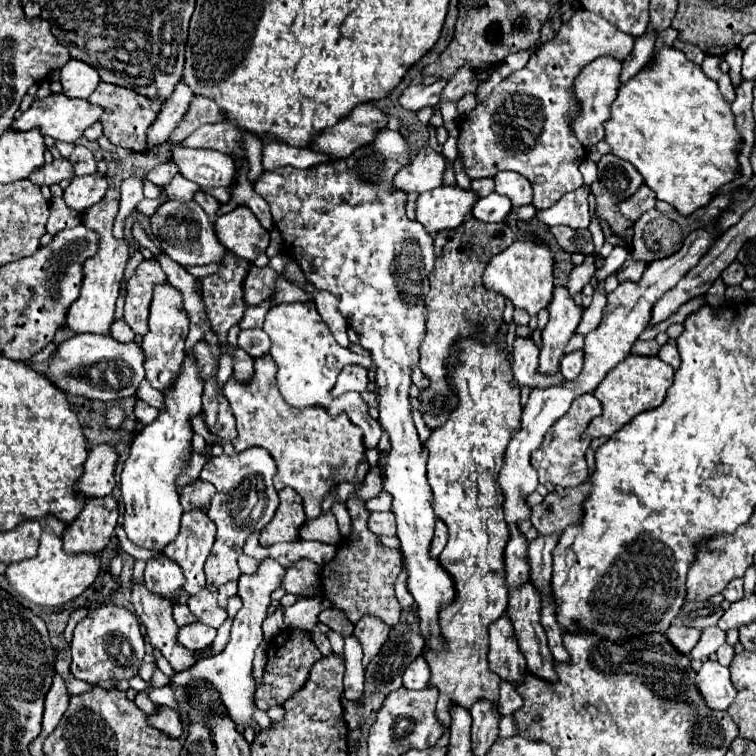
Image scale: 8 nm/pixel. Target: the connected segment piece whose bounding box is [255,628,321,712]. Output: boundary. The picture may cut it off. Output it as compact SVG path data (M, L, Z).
M287 628L285 632L275 636L269 644L269 658L267 658L267 666L263 672L263 680L255 692L257 708L265 712L269 710L269 706L283 706L283 702L287 702L297 692L297 688L305 686L309 678L309 670L319 658L321 658L321 652L313 644L309 632Z

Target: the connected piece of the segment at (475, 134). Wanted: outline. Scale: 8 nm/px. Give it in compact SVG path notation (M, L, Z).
M579 8L569 22L561 24L555 40L531 54L523 70L501 80L483 104L477 104L463 120L459 118L457 152L465 174L477 180L493 178L501 170L519 172L533 186L533 206L537 210L545 210L563 194L577 190L583 184L579 164L587 152L569 128L571 114L575 112L571 84L577 74L599 56L625 60L633 44L633 36L621 32L605 18Z

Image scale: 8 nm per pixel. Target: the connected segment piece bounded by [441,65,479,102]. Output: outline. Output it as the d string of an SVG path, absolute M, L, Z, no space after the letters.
M464 65L461 67L461 72L455 72L453 80L447 82L447 86L443 90L443 96L441 96L441 102L447 102L447 100L457 102L465 94L475 94L477 86L479 86L479 80L475 73L469 66Z

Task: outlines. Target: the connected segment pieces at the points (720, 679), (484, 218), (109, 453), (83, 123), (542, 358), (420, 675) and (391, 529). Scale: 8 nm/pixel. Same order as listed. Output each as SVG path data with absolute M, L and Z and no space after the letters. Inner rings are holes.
M711 660L703 662L701 670L695 676L695 684L707 708L713 708L713 710L727 710L737 694L729 678L729 668Z
M491 192L485 198L479 198L473 206L473 218L481 222L503 222L507 214L511 212L511 202L507 196L501 196L497 192Z
M97 444L89 450L85 462L85 474L77 488L85 496L107 496L115 488L115 468L119 452L111 444Z
M51 94L43 100L35 100L33 106L23 112L13 124L11 130L15 132L27 132L33 128L39 128L43 136L51 136L53 140L63 140L63 142L75 142L93 122L97 122L101 116L101 108L79 98L67 98L63 94Z
M557 286L547 310L549 310L549 322L541 334L543 348L539 354L539 370L553 374L559 370L559 360L563 356L565 344L579 326L583 308L573 302L565 286Z
M419 656L417 660L411 662L411 666L403 674L403 686L409 690L421 690L429 682L429 666L427 662Z
M371 512L367 526L377 536L395 536L395 520L393 512Z

